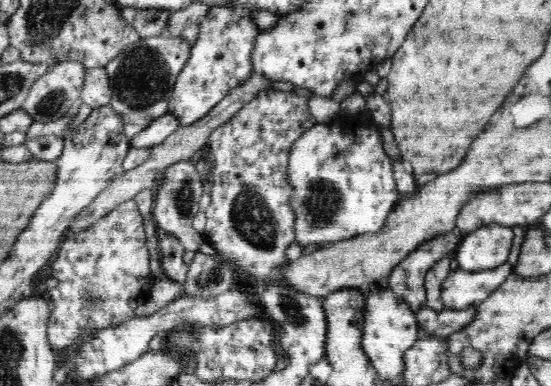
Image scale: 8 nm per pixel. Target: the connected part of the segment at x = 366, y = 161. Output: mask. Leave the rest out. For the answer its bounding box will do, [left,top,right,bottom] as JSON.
[287,111,400,247]

